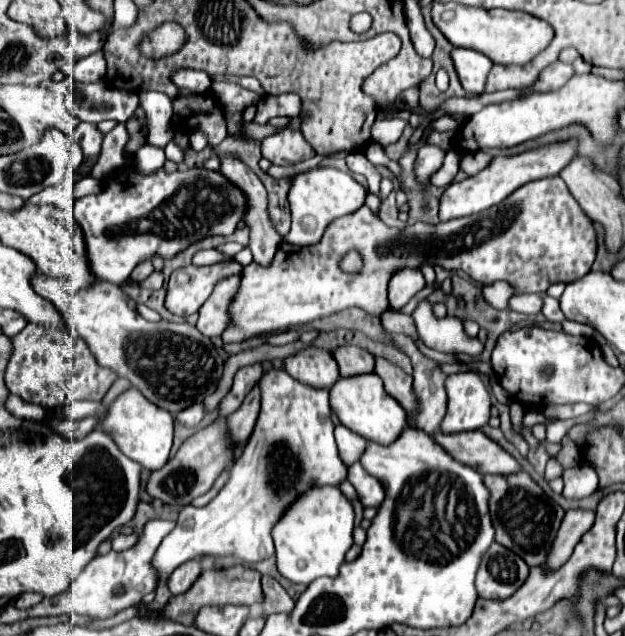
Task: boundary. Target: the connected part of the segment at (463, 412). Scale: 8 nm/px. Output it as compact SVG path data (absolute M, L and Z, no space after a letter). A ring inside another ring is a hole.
M473 371L455 373L445 379L447 413L439 429L443 433L459 433L481 429L489 421L491 399L485 383Z

